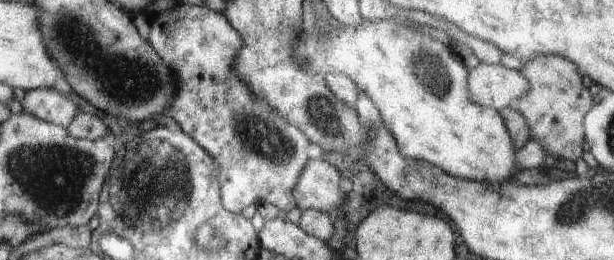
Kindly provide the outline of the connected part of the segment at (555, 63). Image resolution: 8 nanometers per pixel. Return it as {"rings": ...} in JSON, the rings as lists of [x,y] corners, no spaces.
{"rings":[[[562,56],[537,57],[525,62],[524,75],[531,83],[531,93],[522,98],[517,108],[528,122],[532,140],[546,148],[548,160],[560,157],[565,161],[580,162],[588,150],[586,117],[596,102],[592,90],[584,86],[584,74]]]}

